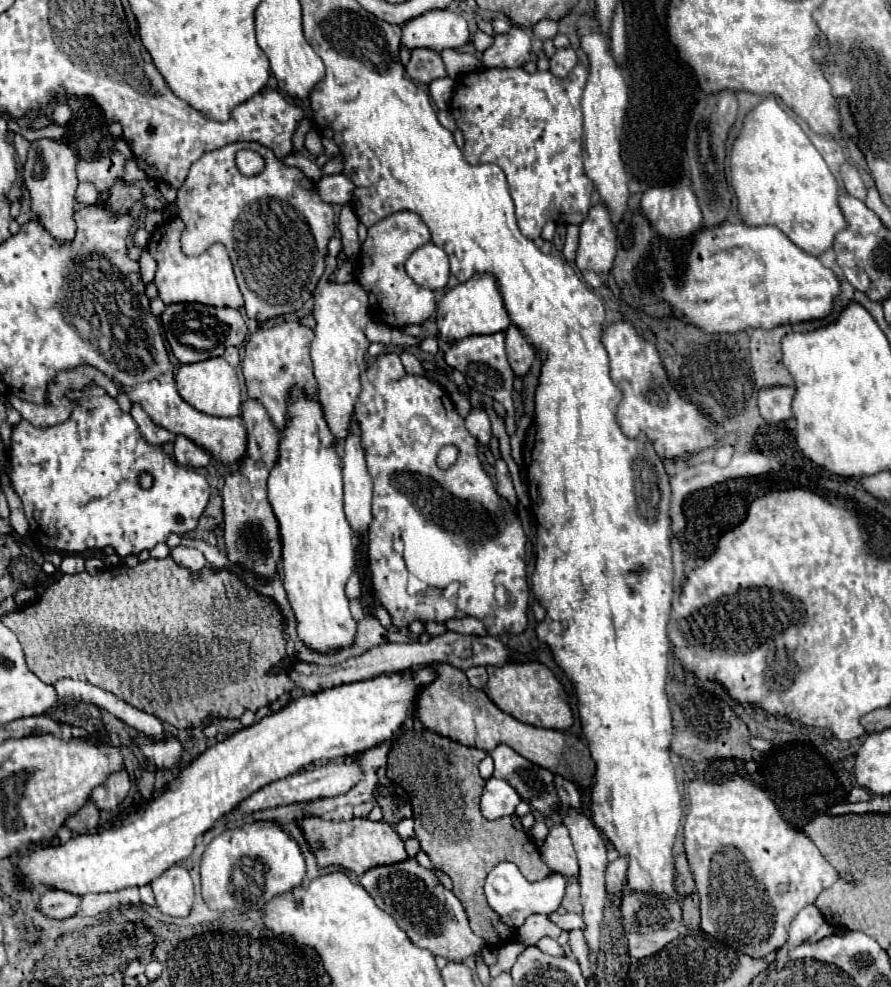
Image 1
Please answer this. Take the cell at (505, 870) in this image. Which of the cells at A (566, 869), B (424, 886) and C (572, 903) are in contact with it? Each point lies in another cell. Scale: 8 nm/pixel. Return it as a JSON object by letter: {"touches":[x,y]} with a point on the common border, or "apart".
{"A":{"touches":[561,874]},"B":"apart","C":{"touches":[564,891]}}

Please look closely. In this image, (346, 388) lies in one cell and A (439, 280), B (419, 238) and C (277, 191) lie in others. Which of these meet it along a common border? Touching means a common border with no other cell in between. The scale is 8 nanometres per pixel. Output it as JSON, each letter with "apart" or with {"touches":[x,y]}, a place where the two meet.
{"A":"apart","B":{"touches":[367,295]},"C":{"touches":[322,274]}}

